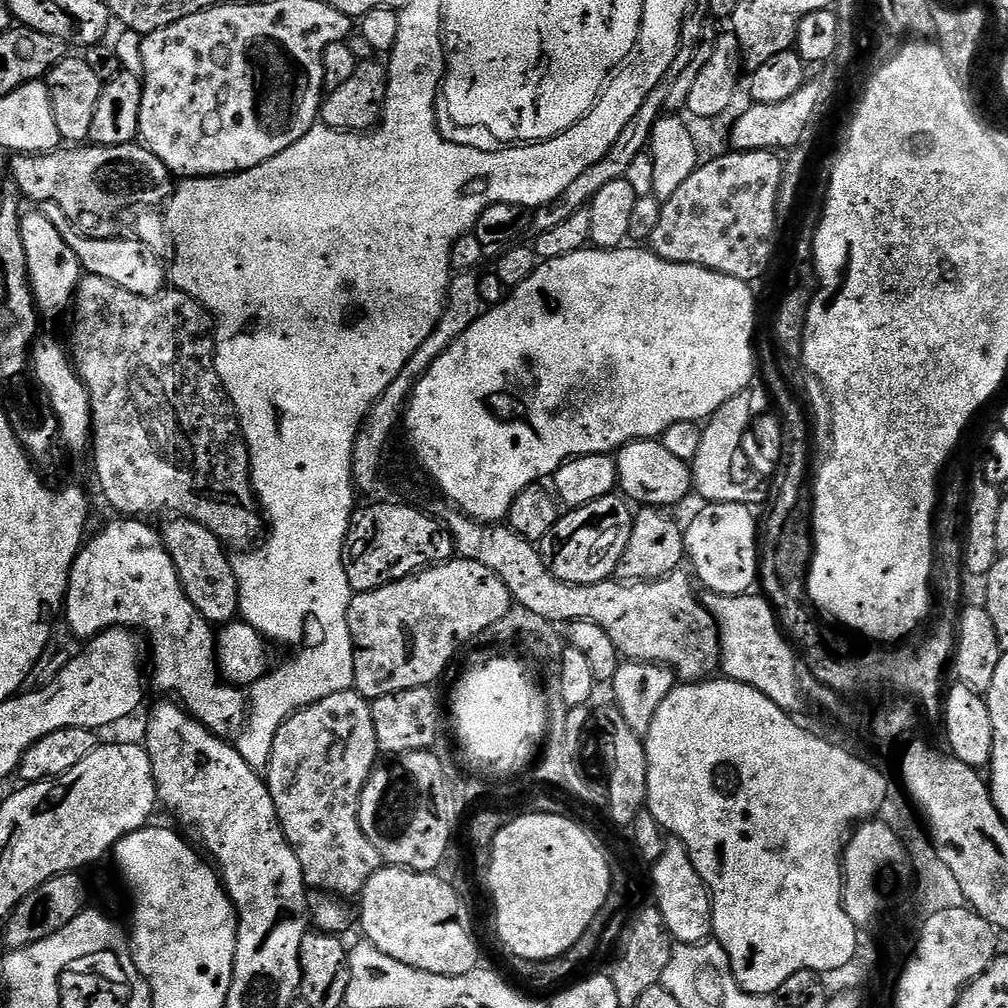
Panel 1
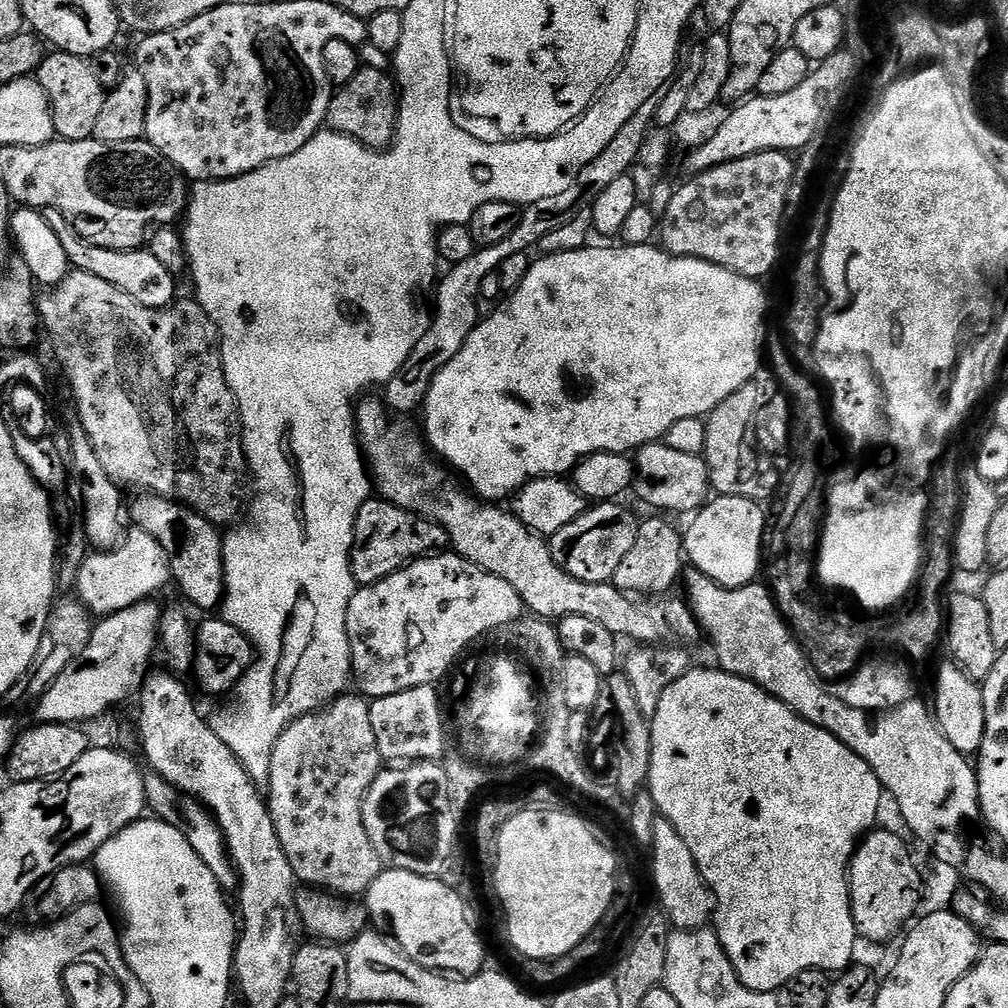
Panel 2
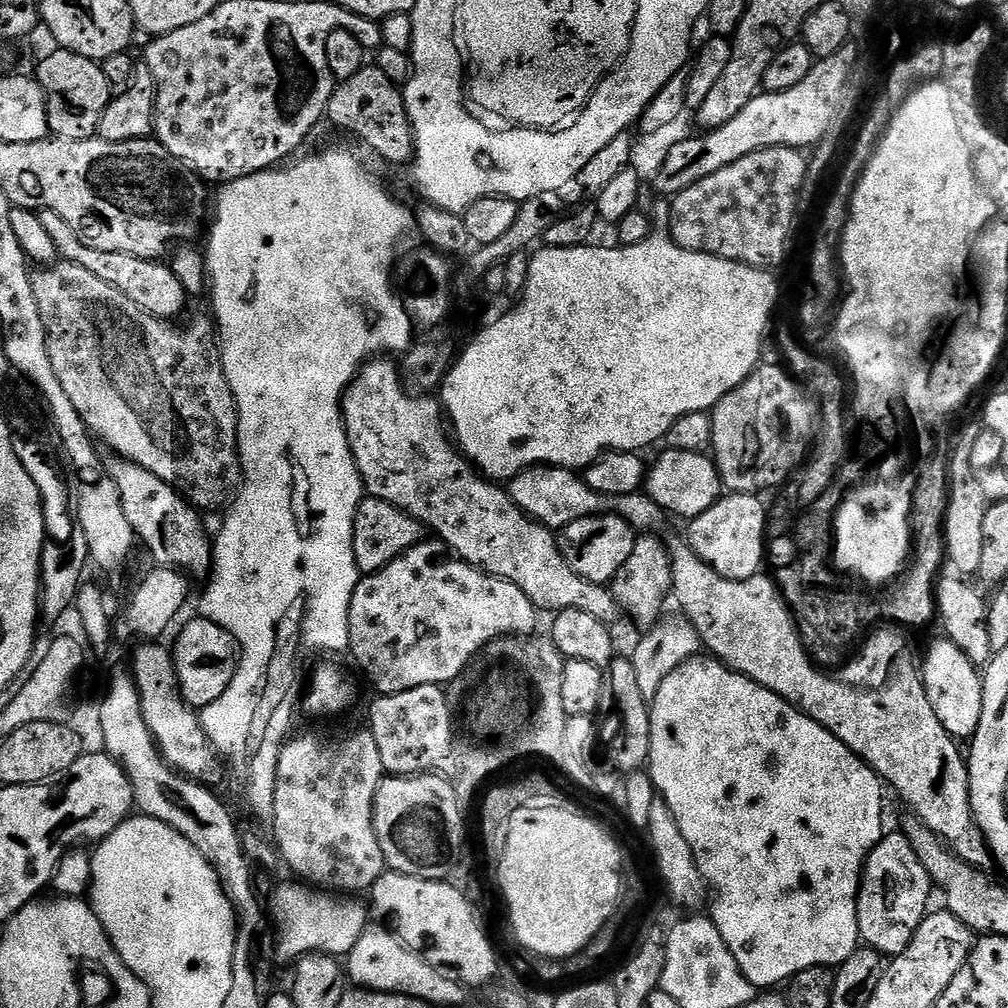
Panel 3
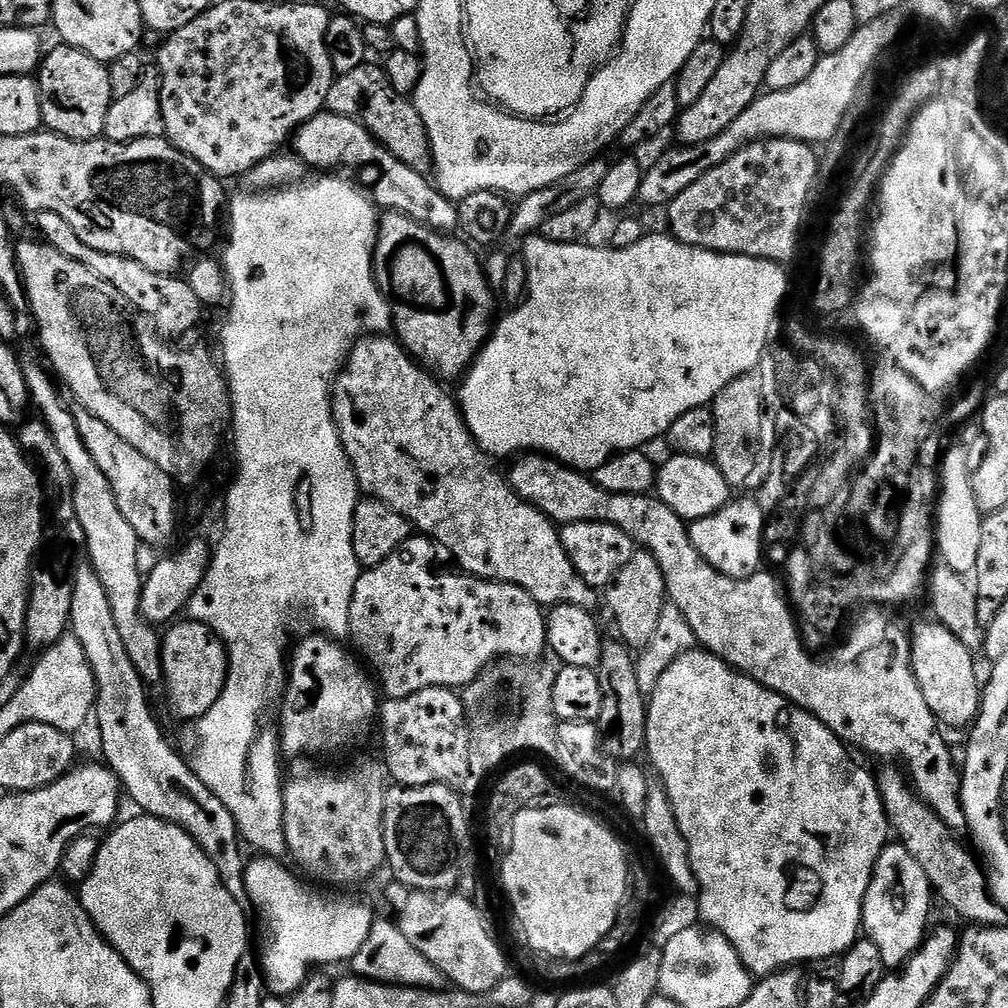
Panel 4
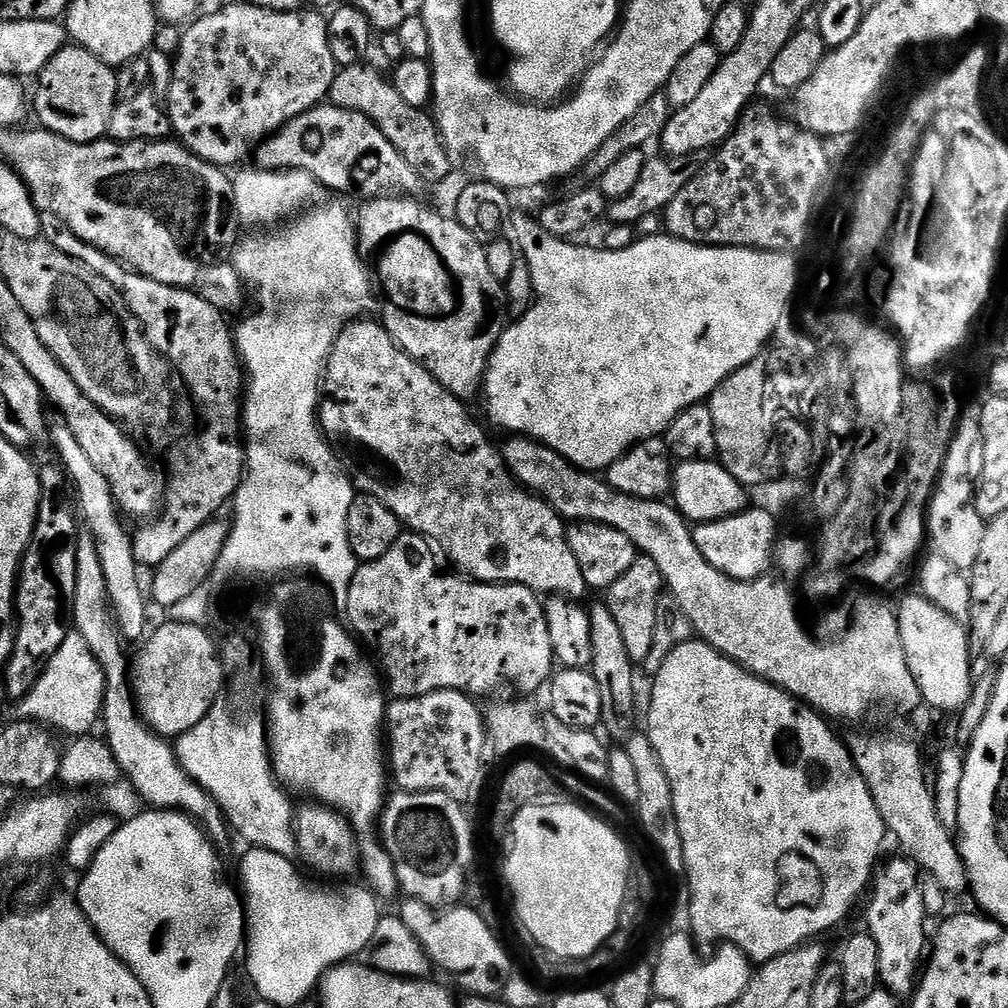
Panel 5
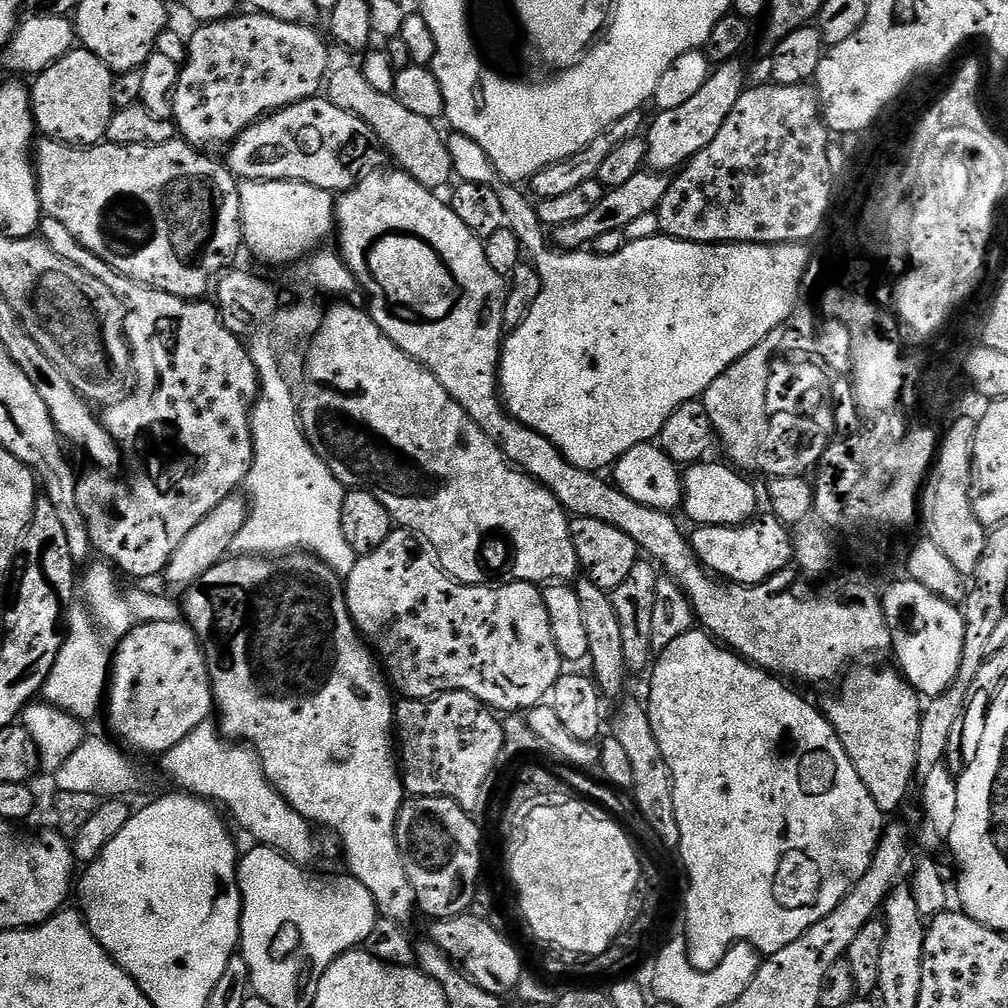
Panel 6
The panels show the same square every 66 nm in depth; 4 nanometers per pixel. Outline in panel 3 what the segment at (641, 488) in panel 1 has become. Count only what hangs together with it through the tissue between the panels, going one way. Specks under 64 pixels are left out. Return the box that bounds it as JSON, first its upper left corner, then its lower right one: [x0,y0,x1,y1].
[646,448,722,522]

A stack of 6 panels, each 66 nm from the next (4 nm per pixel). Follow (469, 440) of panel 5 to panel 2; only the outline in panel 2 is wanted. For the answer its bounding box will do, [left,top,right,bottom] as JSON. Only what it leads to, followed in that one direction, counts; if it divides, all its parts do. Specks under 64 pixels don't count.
[355,399,698,646]

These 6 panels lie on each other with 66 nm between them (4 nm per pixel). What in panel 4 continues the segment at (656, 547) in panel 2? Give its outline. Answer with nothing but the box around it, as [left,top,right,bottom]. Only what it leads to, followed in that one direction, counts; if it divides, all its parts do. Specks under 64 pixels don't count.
[602,551,669,650]

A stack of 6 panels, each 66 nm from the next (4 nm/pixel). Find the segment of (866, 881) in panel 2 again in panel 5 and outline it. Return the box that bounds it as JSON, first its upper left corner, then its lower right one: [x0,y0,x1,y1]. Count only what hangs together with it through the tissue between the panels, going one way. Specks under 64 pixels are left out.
[865,858,926,998]

